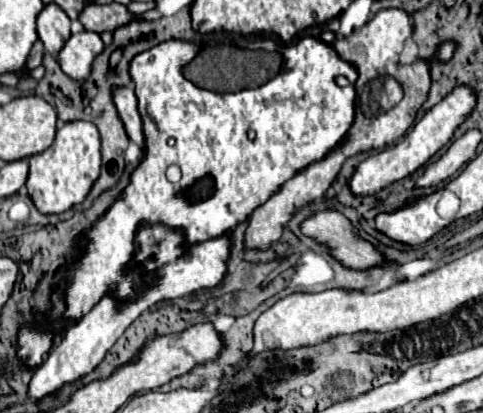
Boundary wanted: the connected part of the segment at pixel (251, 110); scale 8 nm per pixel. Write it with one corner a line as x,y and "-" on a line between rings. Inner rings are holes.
313,37
287,43
286,54
281,54
284,61
279,77
267,81
267,85
256,89
243,89
237,93
213,93
191,85
191,81
187,81
181,71
197,54
196,43
171,39
145,53
139,53
131,61
131,79
135,83
135,95
139,99
139,113
143,119
147,147
145,159
133,171
131,183
123,191
121,199
117,199
107,209
107,213
87,231
89,243
83,257
69,263
67,279
71,281
71,285
65,291
65,317
71,321
79,321
107,291
115,291
119,299
135,299
137,287
141,287
145,281
151,281
151,271
155,269
155,263
147,265
147,275
141,275
137,271
127,273
129,255
135,251
133,239
139,223
165,223
167,227
181,229
189,243
215,239
245,221
255,207
265,203
297,171
311,165
313,161
323,159
331,149
335,149
353,123
353,85
357,81
357,71
351,63
343,61
333,47
-
337,75
345,75
349,79
349,87
339,87
335,83
-
249,129
255,131
255,139
247,137
-
169,165
177,165
181,169
181,179
177,183
171,183
165,175

